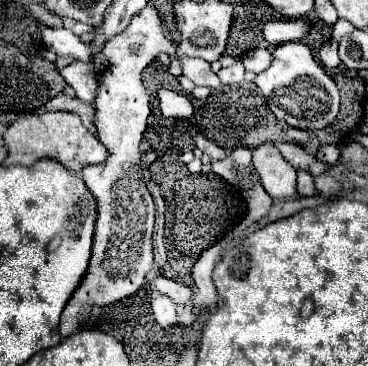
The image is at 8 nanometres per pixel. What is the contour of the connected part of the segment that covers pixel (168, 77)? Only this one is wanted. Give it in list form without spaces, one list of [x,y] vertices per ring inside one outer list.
[[[153,60],[145,70],[143,70],[143,86],[147,88],[149,96],[151,96],[151,106],[159,108],[159,98],[157,98],[157,90],[159,88],[169,88],[169,90],[181,90],[179,80],[175,80],[175,76],[159,62]]]

